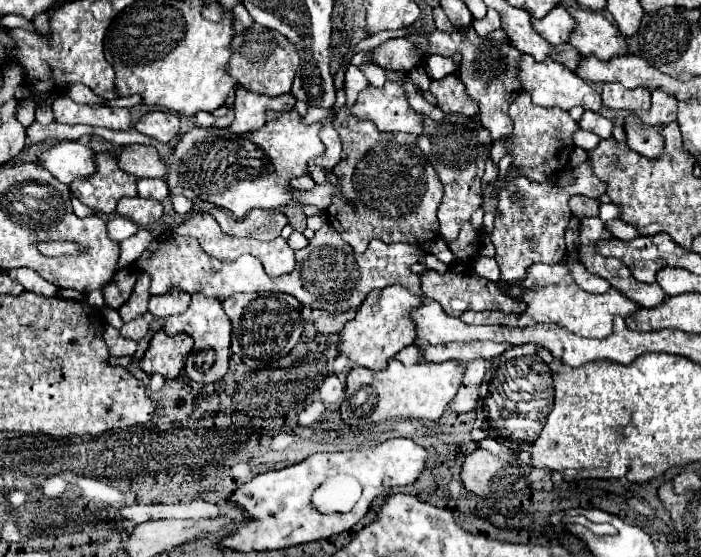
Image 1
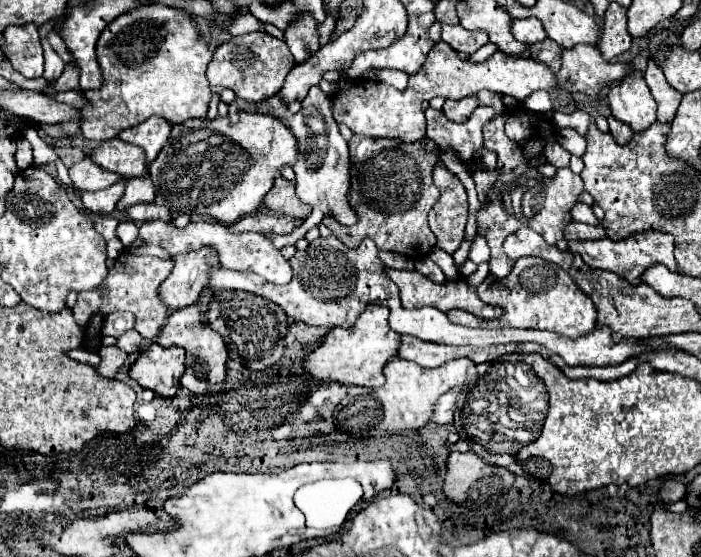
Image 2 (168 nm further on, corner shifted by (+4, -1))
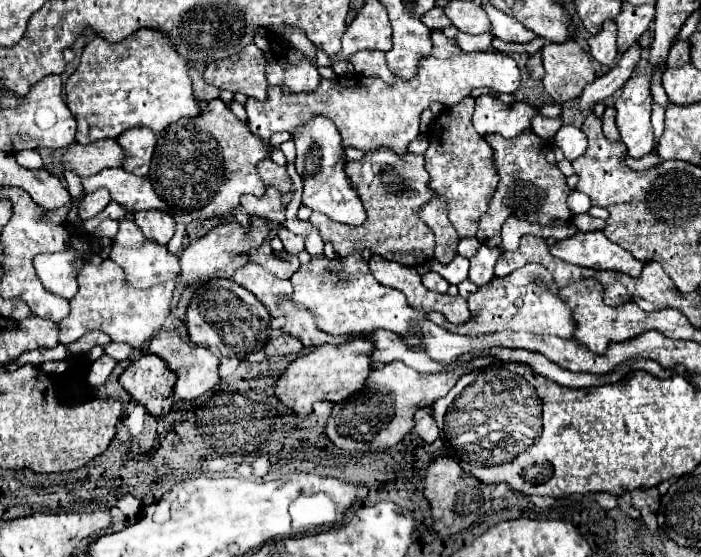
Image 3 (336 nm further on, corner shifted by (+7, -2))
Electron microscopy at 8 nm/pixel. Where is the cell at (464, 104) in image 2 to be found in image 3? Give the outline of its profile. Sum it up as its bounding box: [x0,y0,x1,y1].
[425,96,499,236]

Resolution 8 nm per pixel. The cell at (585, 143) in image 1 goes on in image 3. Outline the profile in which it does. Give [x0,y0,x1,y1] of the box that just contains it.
[555,126,587,162]

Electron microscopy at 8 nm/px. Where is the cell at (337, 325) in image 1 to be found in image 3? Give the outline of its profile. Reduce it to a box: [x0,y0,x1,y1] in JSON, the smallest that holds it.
[265,330,303,354]

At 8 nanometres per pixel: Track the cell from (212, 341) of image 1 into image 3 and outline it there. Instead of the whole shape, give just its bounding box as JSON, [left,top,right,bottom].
[149,330,219,400]

